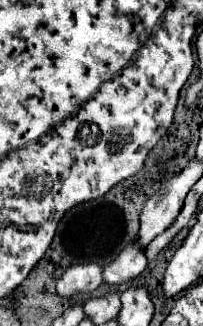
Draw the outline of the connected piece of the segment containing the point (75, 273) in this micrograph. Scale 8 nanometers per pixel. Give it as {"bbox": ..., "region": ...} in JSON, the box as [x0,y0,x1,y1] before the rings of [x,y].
{"bbox":[58,261,102,299],"region":[[[96,261],[82,265],[70,265],[58,281],[58,293],[64,299],[70,299],[74,293],[92,293],[102,283],[102,267]]]}

